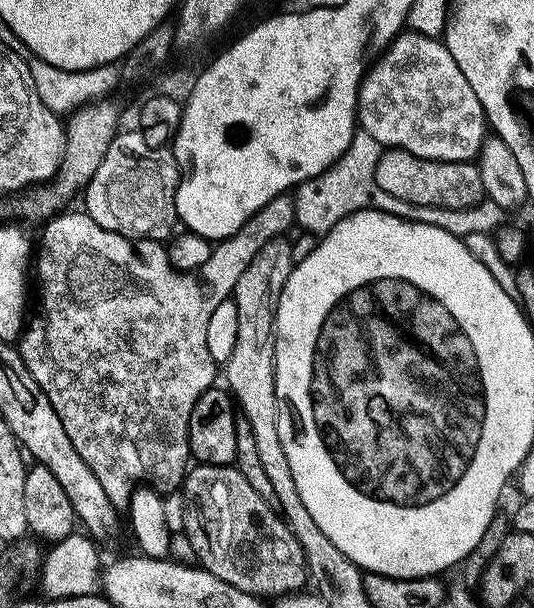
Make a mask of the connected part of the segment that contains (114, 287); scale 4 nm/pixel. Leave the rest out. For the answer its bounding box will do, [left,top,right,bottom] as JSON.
[19,195,297,511]

